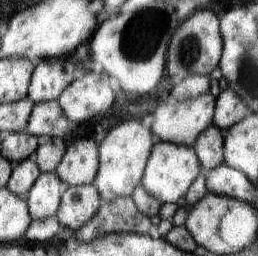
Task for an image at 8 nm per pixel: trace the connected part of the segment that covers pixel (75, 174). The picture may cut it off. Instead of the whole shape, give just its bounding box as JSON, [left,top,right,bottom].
[57,140,101,186]

